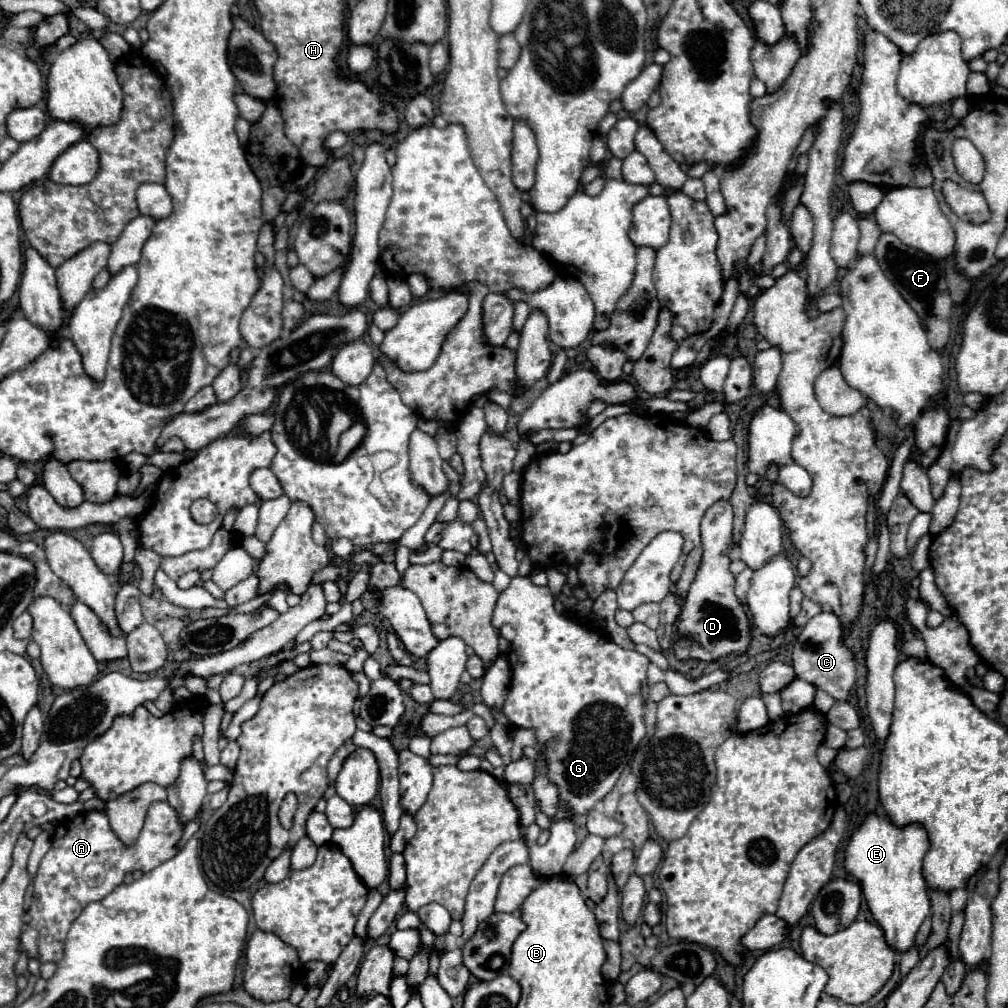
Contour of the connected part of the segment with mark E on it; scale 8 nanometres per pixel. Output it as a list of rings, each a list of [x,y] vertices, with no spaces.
[[[868,814],[846,846],[846,870],[860,880],[868,908],[894,952],[906,952],[914,946],[916,932],[930,914],[930,900],[922,876],[922,858],[928,846],[928,834],[920,824],[898,828],[878,814]]]

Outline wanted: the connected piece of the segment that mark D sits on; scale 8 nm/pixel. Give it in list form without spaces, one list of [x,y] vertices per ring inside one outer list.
[[[716,502],[706,510],[702,518],[702,562],[696,578],[682,602],[680,618],[676,624],[678,640],[674,642],[674,654],[678,660],[702,660],[714,662],[730,654],[746,654],[752,642],[752,622],[746,616],[744,604],[734,594],[734,574],[730,572],[730,548],[732,542],[732,506],[730,502]]]

